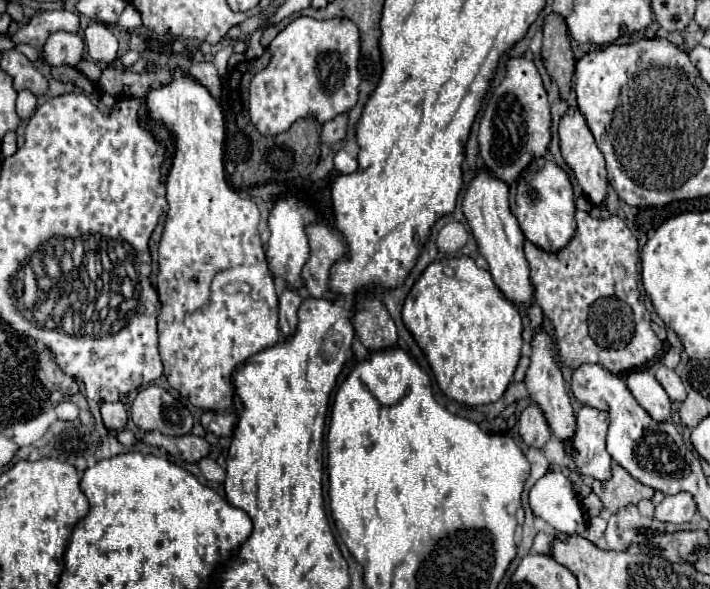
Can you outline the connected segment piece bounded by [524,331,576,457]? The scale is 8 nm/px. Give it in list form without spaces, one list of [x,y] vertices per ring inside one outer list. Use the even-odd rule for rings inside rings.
[[[544,331],[534,337],[534,341],[532,341],[532,357],[530,359],[532,359],[532,363],[530,363],[526,379],[524,379],[524,383],[528,387],[528,393],[530,393],[532,401],[538,403],[538,407],[546,415],[546,421],[548,421],[554,437],[558,437],[564,443],[566,455],[572,457],[574,455],[572,437],[574,437],[574,431],[576,431],[576,415],[574,415],[574,409],[572,409],[572,403],[570,403],[570,397],[568,397],[568,391],[566,391],[566,383],[564,383],[560,365],[554,359],[552,341]]]

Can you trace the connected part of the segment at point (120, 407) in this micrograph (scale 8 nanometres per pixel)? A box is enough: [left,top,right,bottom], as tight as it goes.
[100,401,128,431]

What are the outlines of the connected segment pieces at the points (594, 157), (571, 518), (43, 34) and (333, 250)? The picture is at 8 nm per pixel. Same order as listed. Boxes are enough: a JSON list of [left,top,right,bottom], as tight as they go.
[[560,111,608,205],[530,471,586,535],[12,9,80,48],[302,223,346,299]]

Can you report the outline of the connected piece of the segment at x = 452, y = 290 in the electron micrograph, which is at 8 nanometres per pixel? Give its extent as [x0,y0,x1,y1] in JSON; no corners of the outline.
[402,257,522,405]

